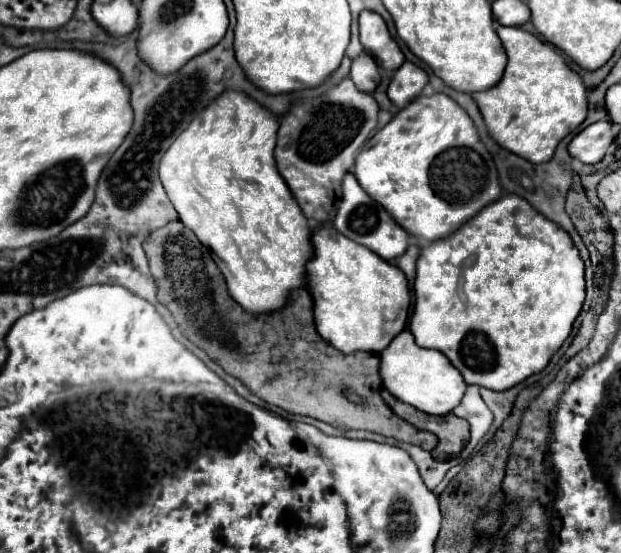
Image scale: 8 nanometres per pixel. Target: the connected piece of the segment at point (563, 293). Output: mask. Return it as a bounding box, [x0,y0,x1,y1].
[410,196,586,390]

